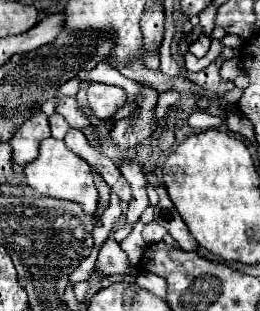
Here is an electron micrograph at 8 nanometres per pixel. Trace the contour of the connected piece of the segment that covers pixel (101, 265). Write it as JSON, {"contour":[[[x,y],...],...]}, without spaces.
{"contour":[[[109,237],[99,251],[95,271],[103,273],[103,275],[113,275],[113,273],[131,275],[131,273],[137,271],[137,267],[131,265],[131,261],[129,261],[127,253],[121,249],[121,245],[113,237]]]}

